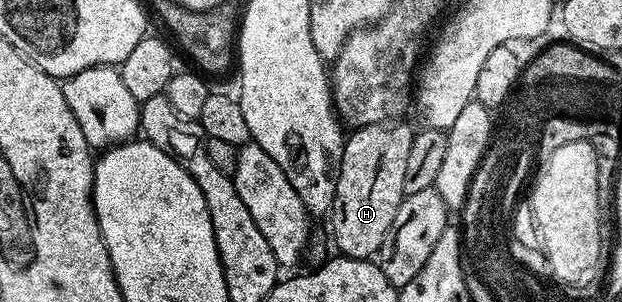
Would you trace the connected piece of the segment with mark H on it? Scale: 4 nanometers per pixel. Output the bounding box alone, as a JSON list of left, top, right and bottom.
[331,120,414,260]

